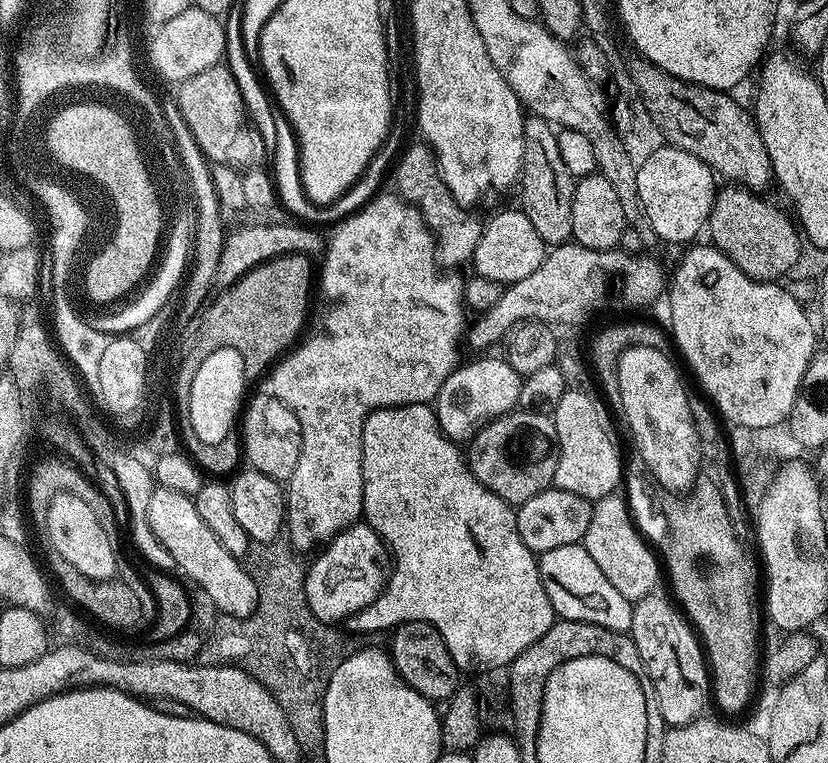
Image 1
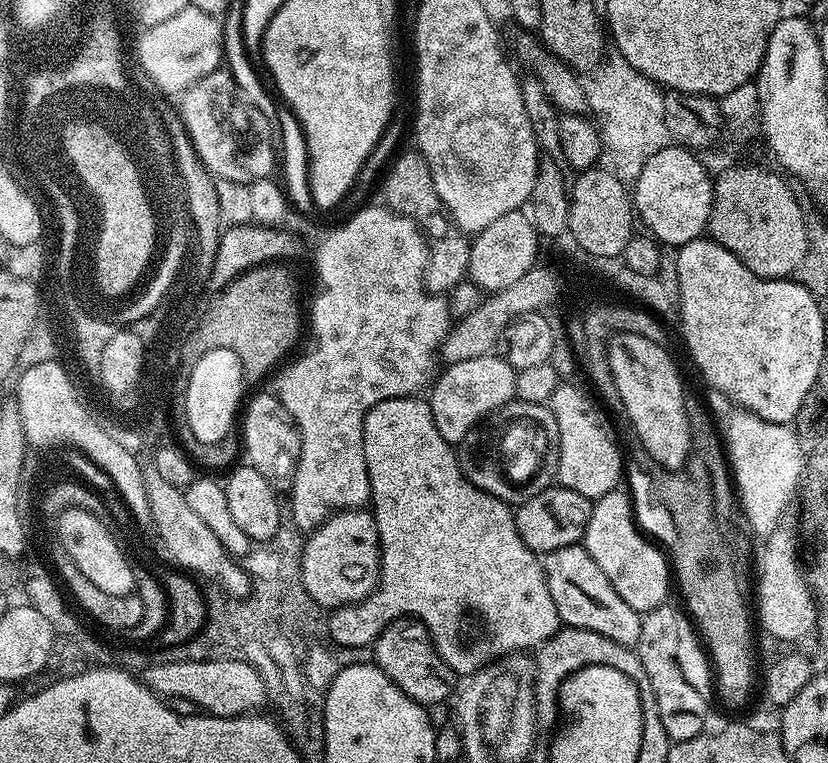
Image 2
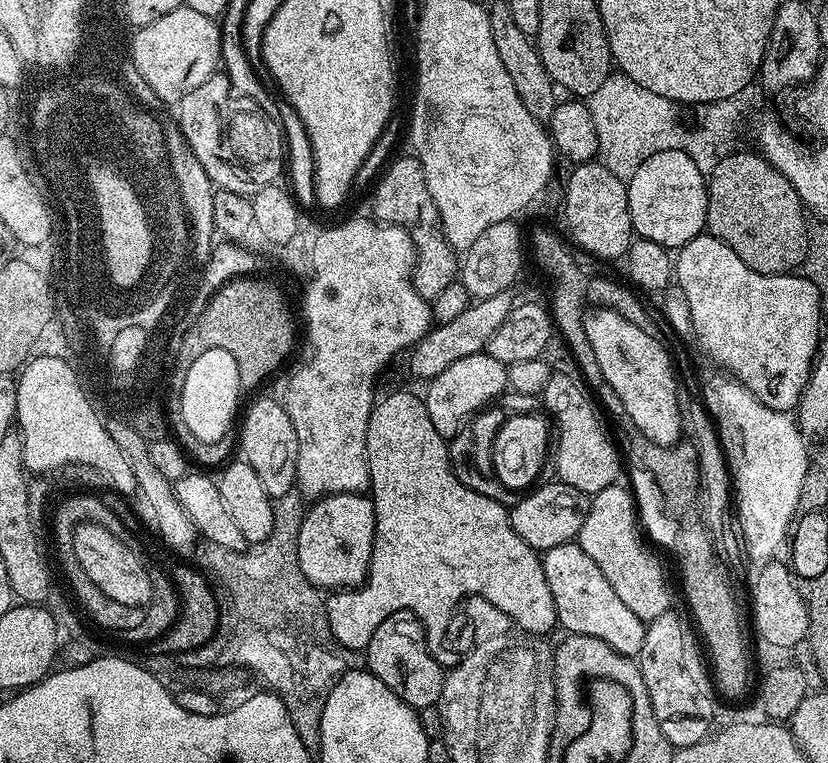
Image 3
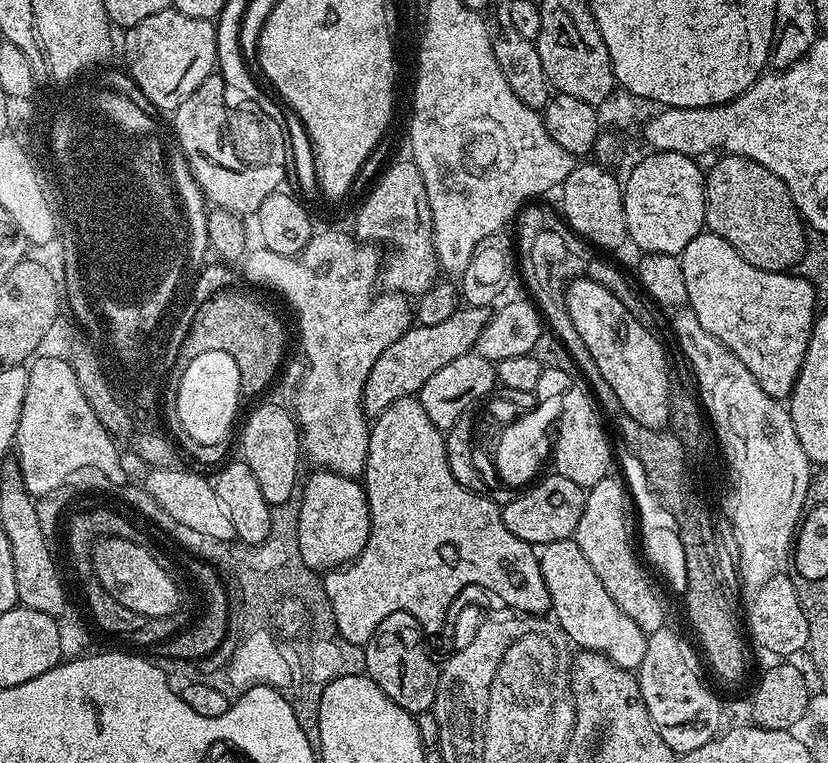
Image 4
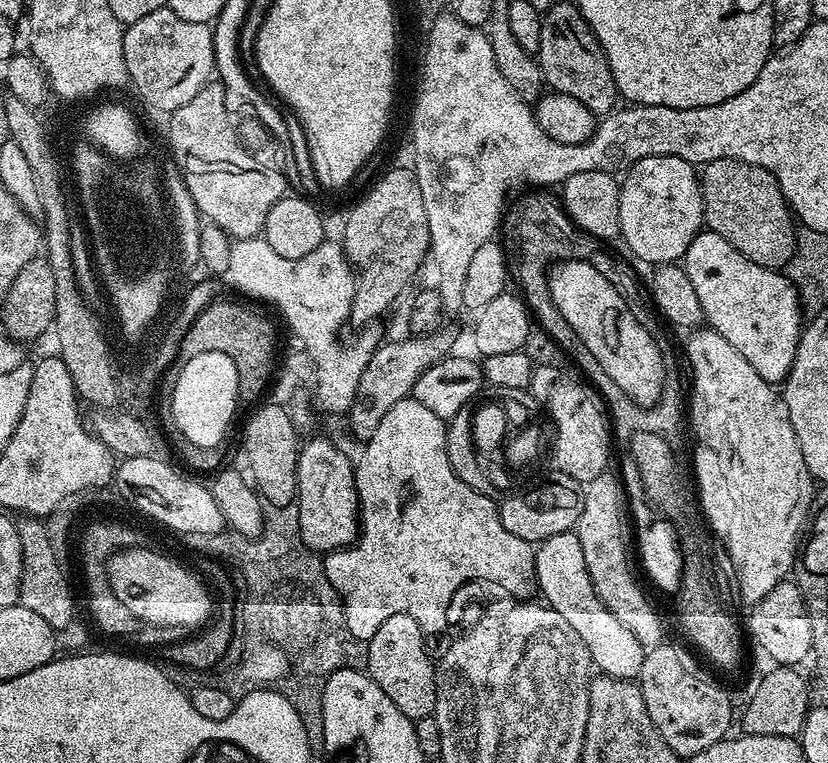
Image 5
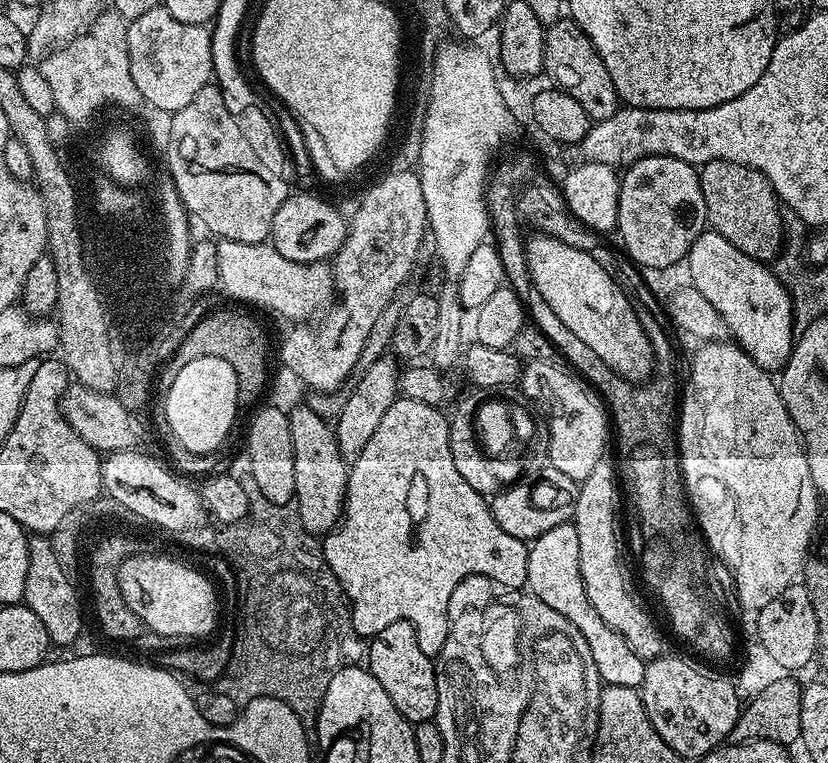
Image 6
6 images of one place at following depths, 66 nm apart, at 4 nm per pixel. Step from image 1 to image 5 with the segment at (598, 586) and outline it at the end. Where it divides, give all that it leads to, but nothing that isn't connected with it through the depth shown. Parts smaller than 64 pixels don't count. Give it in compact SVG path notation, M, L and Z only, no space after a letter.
M575 531L554 534L554 538L539 541L536 548L536 583L539 595L546 601L547 607L558 610L566 622L586 642L590 650L592 663L603 675L635 681L642 670L646 649L640 645L638 638L606 610L590 582L590 570L586 570L586 558L582 558L582 546Z

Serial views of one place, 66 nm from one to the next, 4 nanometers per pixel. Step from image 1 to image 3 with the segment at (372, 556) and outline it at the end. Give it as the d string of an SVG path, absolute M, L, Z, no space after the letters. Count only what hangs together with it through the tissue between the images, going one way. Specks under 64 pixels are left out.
M339 492L333 496L321 496L309 504L312 505L309 506L308 513L302 516L298 530L298 562L302 566L302 574L306 574L311 584L321 590L355 588L357 584L363 584L368 576L376 533L376 515L371 495Z

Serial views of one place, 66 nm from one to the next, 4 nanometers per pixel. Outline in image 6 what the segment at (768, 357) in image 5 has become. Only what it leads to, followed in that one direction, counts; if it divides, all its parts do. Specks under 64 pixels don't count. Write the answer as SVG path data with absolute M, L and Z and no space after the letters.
M711 230L701 232L692 244L686 257L686 265L689 268L691 284L700 291L702 298L706 298L706 302L710 302L710 306L714 306L714 310L718 310L718 314L722 314L731 339L743 348L750 359L765 372L779 373L790 358L794 345L792 300L788 296L784 281L779 280L775 271L767 263L742 254L738 246L726 242L722 234Z

